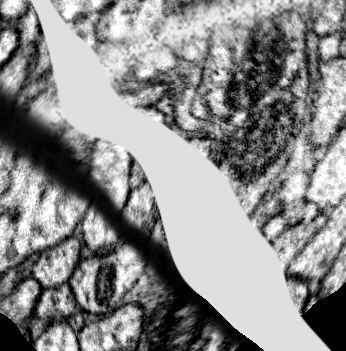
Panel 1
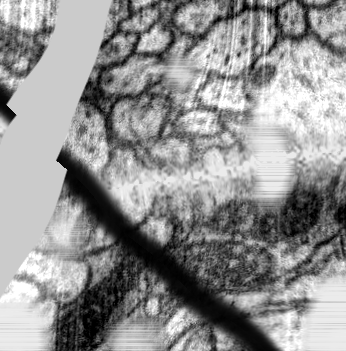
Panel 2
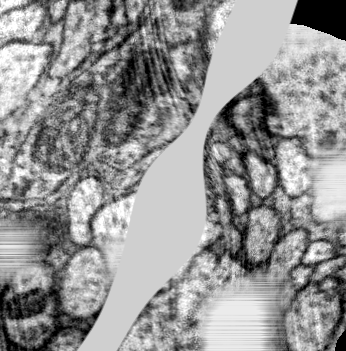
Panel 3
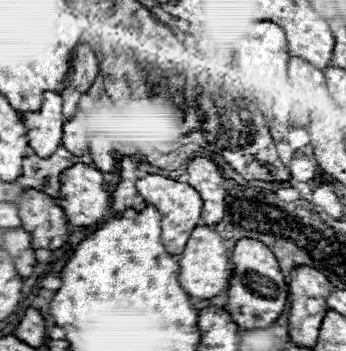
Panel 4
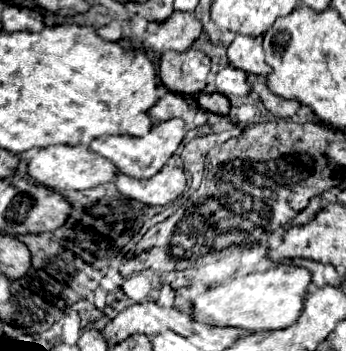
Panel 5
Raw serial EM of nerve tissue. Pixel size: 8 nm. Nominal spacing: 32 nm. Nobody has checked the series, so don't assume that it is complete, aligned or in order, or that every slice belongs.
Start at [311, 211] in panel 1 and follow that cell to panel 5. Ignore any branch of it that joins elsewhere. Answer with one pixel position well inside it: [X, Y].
[183, 301]

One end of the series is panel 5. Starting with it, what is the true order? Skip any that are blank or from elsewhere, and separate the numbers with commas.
5, 2, 3, 4, 1

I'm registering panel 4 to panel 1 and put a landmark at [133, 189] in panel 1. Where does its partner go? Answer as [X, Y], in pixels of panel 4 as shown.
[188, 179]

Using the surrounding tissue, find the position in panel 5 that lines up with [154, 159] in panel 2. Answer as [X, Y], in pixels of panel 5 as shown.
[202, 107]

